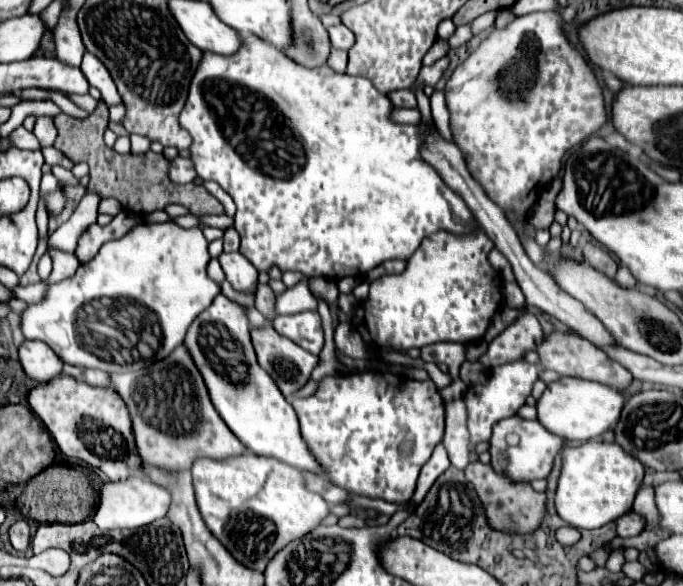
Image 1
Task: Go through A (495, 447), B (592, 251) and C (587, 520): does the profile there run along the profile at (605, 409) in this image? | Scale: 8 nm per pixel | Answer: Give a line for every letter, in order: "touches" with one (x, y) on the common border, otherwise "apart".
A: touches (551, 431)
B: apart
C: touches (587, 441)

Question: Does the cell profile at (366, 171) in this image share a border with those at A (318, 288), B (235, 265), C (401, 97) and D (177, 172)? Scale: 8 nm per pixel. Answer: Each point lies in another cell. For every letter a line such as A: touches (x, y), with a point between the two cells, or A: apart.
A: touches (322, 277)
B: touches (248, 260)
C: touches (389, 100)
D: touches (193, 166)

